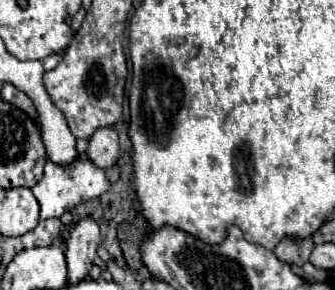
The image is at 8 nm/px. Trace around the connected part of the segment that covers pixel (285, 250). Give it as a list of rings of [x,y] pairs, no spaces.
[[[310,237],[304,239],[302,243],[294,243],[294,241],[290,241],[290,239],[284,239],[284,241],[274,249],[274,253],[276,253],[276,257],[278,257],[280,261],[284,261],[284,263],[288,263],[288,265],[298,265],[298,267],[302,267],[304,263],[308,263],[308,257],[310,257],[312,249],[314,249],[314,243],[312,243]]]

